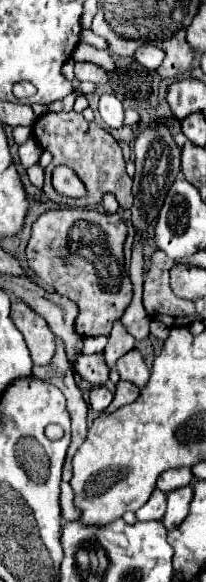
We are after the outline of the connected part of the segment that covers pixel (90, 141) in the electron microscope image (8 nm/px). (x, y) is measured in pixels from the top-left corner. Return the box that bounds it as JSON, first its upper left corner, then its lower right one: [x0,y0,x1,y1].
[33,112,133,208]

